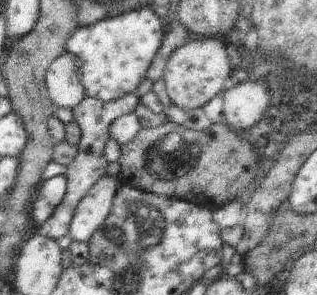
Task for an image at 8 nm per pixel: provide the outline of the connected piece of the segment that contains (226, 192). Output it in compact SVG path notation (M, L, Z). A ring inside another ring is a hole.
M215 123L207 130L193 132L177 124L175 132L179 134L179 131L182 132L181 136L186 142L189 142L191 137L195 137L191 144L201 148L200 157L192 170L183 177L174 178L171 181L161 181L161 179L153 178L147 168L144 167L135 171L133 177L125 183L145 192L194 202L199 206L207 207L211 211L221 208L227 201L234 199L238 194L242 194L245 189L253 186L252 182L259 169L258 164L261 157L257 155L256 147L253 147L251 143L245 143L243 139L239 139L229 125ZM215 143L239 143L239 145L215 145Z

